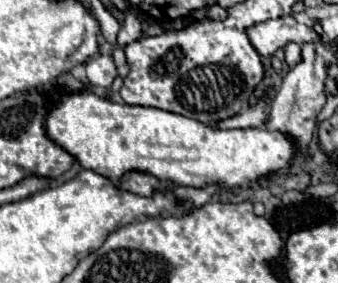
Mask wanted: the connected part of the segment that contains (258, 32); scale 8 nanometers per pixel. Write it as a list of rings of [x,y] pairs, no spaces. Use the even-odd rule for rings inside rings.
[[[293,16],[267,20],[247,32],[255,50],[259,50],[261,56],[273,56],[279,48],[285,48],[289,42],[307,44],[321,40],[321,36],[311,26],[299,24]]]

